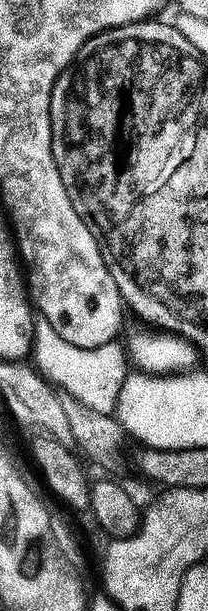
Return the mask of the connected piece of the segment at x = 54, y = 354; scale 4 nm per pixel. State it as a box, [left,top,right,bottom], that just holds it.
[32,321,128,415]

